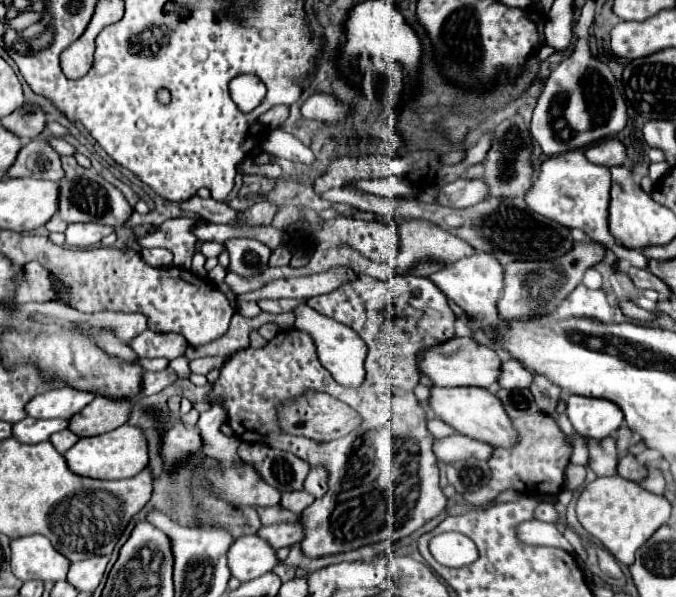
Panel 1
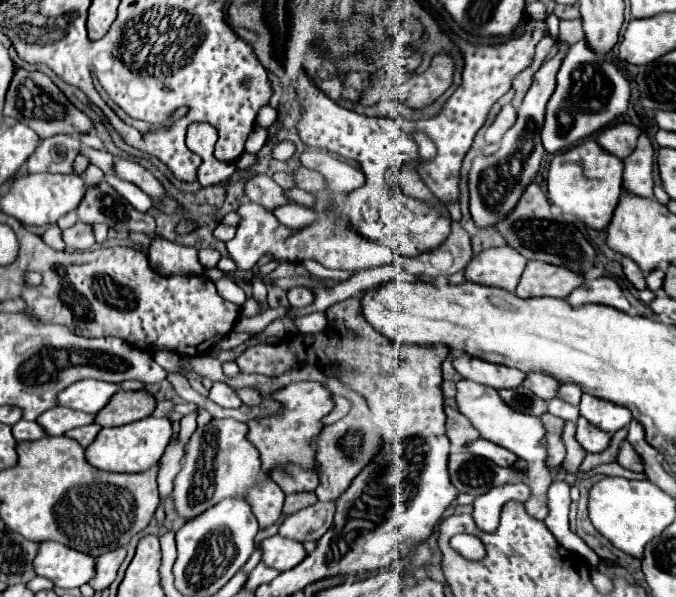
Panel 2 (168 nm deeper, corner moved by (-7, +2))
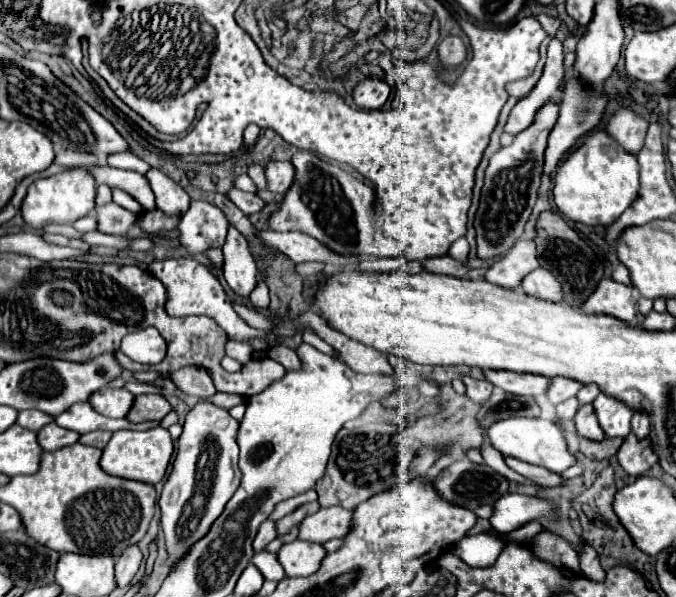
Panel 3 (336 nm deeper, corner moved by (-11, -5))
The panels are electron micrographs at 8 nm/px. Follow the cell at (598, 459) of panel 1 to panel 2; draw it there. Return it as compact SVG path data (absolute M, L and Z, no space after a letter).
M584 416L578 418L578 430L576 430L576 440L580 442L580 446L586 452L604 452L610 444L610 434L608 432L600 432L600 428L596 428L594 424L588 424L588 420L584 420Z

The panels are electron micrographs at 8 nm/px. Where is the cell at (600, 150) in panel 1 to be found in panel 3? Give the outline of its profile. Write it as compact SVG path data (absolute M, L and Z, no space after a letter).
M620 109L606 125L606 133L612 139L616 139L620 143L620 147L624 151L628 151L630 155L640 153L646 131L648 131L648 121L628 109Z

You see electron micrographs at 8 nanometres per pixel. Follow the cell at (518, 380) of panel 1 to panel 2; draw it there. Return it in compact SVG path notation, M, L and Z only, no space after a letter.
M532 372L532 374L526 374L526 380L524 380L524 386L530 388L536 396L540 396L542 400L552 400L558 396L558 388L560 388L560 382L548 374L542 374L542 372Z

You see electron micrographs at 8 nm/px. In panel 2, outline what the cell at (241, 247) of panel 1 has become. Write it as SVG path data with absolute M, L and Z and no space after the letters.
M218 224L214 230L212 230L212 236L216 238L216 240L222 240L222 242L228 242L228 240L232 240L234 238L234 226L228 226L228 224Z

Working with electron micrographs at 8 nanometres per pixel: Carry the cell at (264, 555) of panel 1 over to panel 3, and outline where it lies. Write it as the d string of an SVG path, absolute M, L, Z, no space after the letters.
M296 539L292 543L282 545L276 557L288 577L306 577L306 575L312 575L314 571L318 571L324 555L326 555L326 551L322 545Z

